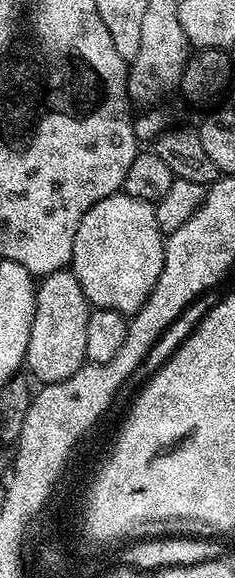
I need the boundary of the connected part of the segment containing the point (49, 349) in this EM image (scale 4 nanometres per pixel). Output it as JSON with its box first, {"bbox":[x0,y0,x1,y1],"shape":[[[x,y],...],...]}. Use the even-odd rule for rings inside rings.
{"bbox":[25,272,92,385],"shape":[[[50,272],[38,281],[33,330],[29,330],[25,368],[39,379],[40,385],[67,380],[77,369],[83,367],[87,360],[85,329],[89,327],[89,314],[92,311],[92,305],[87,303],[74,272]]]}

